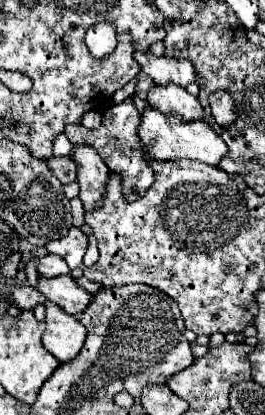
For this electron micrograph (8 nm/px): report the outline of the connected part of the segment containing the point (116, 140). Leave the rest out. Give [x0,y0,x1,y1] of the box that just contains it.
[64,98,154,202]

